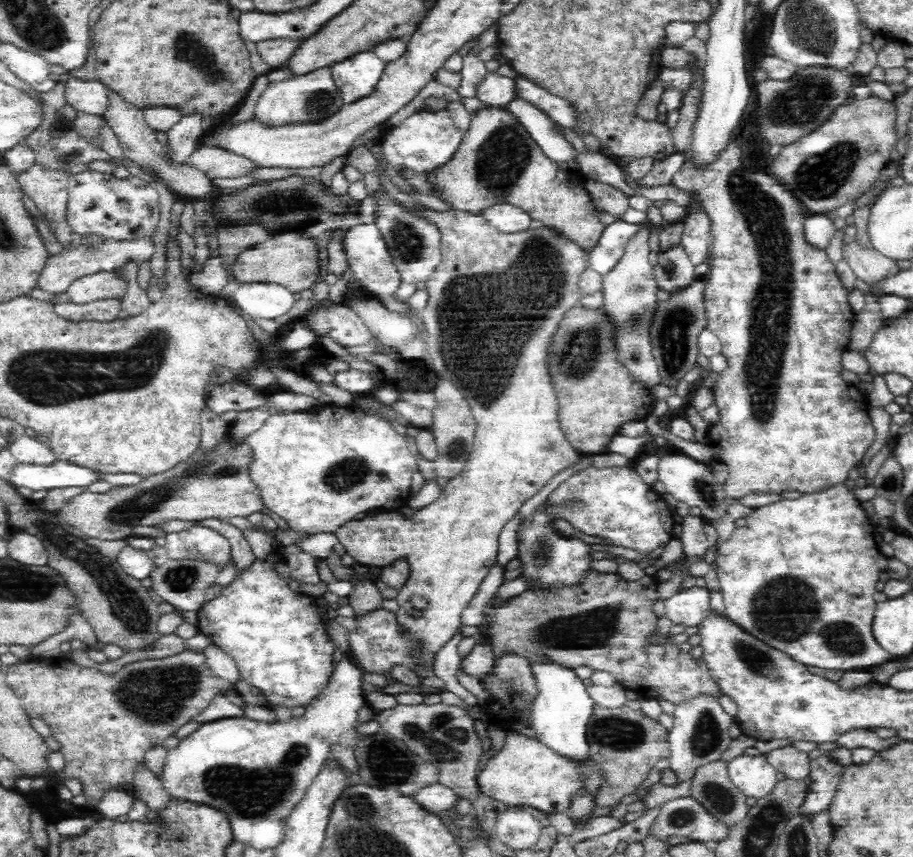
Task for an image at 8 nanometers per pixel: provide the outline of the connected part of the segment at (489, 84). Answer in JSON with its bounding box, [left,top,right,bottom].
[478,72,521,106]

